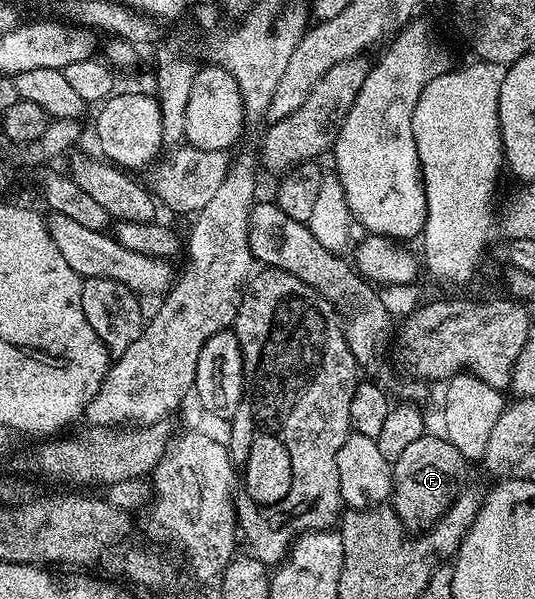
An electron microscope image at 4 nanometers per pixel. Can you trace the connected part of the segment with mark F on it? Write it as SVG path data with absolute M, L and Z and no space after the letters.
M430 435L416 438L416 442L412 442L404 449L404 454L392 462L392 507L403 525L410 530L425 530L437 522L450 509L450 503L463 487L462 475L466 472L467 461L447 439L441 435Z

